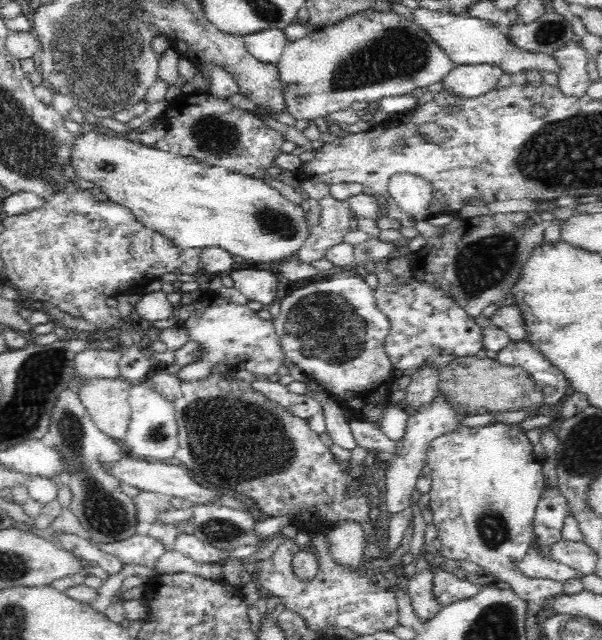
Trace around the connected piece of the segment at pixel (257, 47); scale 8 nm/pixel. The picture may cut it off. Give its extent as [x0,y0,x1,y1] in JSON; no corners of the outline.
[244,28,287,65]

